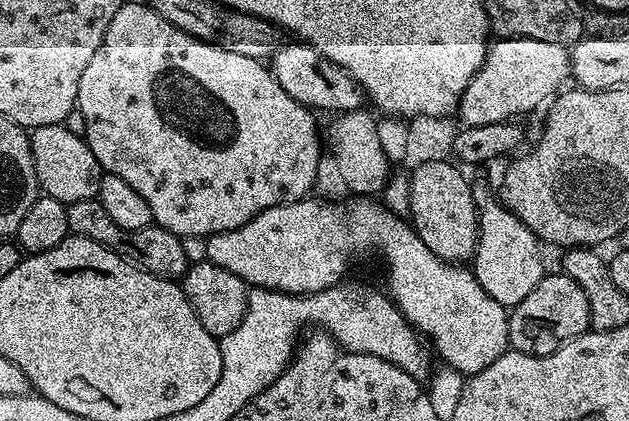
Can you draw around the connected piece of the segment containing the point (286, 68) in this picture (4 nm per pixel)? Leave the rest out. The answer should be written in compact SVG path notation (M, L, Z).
M291 43L281 45L270 57L272 76L280 83L282 90L286 90L286 94L290 94L290 98L294 98L309 110L321 108L324 112L332 112L331 114L354 111L365 103L364 93L344 69L339 68L334 62L325 60L309 44Z

